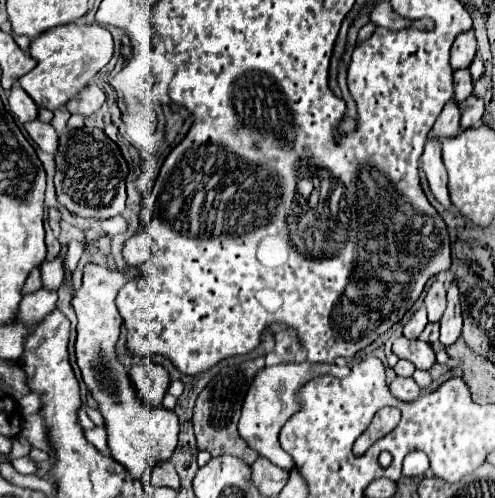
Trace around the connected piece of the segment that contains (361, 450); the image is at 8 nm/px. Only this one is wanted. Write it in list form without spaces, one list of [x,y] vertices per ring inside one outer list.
[[[391,408],[379,410],[379,412],[375,414],[371,426],[357,438],[357,442],[353,445],[353,453],[357,456],[365,454],[365,452],[369,450],[369,446],[371,446],[377,438],[387,436],[387,434],[399,424],[399,416],[401,416],[401,414],[399,414],[397,410],[393,412]]]

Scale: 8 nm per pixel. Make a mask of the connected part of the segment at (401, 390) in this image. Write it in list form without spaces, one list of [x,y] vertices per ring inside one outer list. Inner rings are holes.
[[[395,378],[391,382],[391,394],[397,398],[397,400],[403,400],[403,402],[411,402],[415,400],[419,394],[421,394],[421,388],[415,384],[413,378]]]

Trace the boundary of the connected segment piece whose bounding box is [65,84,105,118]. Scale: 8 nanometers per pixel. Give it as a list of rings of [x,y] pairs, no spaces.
[[[89,84],[83,92],[79,92],[79,96],[75,96],[75,100],[71,100],[71,104],[67,104],[65,108],[71,112],[71,114],[81,114],[81,116],[91,116],[95,114],[101,104],[105,102],[105,94],[103,90],[99,90],[99,86],[95,84]]]

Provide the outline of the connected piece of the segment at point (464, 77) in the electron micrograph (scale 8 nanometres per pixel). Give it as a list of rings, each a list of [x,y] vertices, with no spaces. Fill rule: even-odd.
[[[457,70],[455,72],[455,100],[463,100],[467,96],[471,96],[473,92],[473,82],[471,82],[471,74],[469,70]]]

